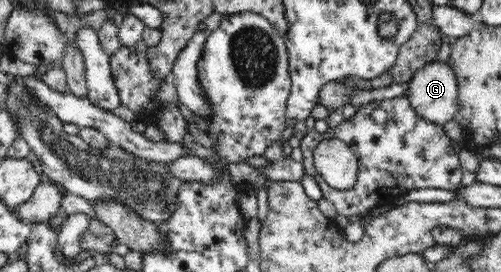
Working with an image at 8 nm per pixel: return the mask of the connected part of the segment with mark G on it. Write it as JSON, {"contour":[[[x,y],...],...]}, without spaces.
{"contour":[[[448,62],[427,63],[414,74],[408,85],[405,96],[425,120],[443,126],[459,112],[459,86]]]}

